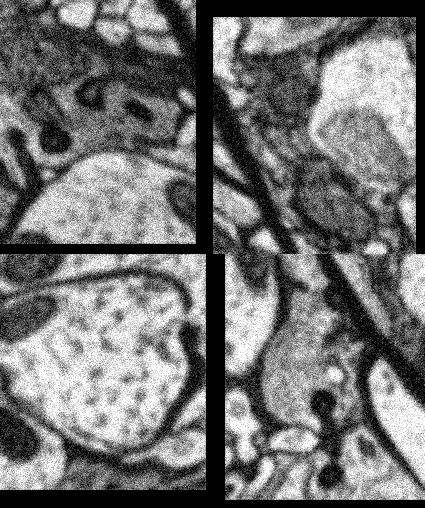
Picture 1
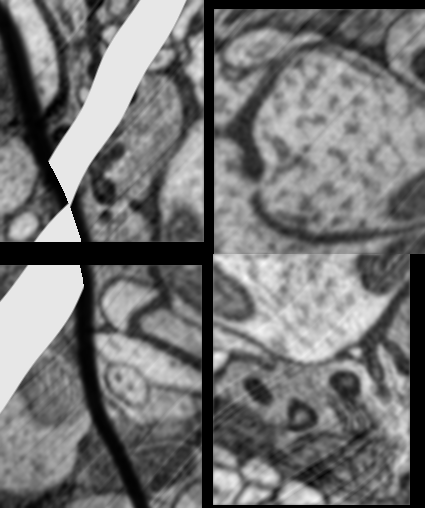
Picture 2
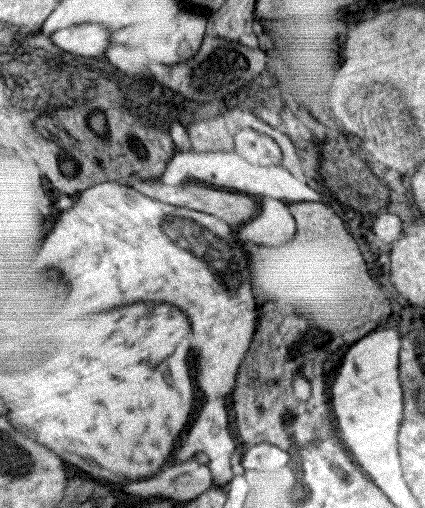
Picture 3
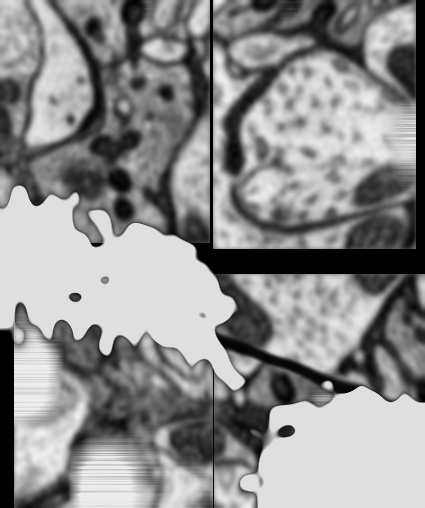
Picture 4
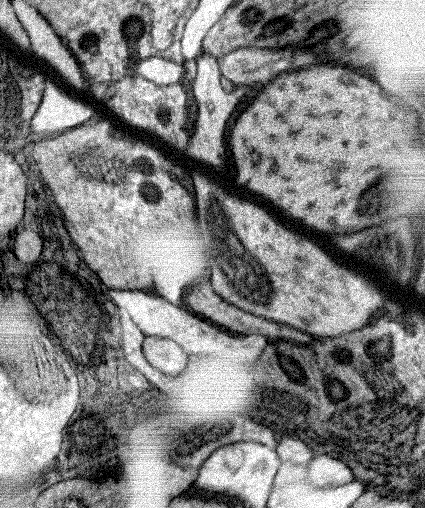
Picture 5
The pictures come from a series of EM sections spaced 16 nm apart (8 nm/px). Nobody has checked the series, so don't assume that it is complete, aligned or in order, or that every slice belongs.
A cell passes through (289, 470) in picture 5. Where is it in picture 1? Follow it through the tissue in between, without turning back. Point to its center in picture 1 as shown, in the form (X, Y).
(116, 6)

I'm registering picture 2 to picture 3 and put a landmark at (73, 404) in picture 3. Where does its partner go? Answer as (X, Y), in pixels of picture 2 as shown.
(375, 128)

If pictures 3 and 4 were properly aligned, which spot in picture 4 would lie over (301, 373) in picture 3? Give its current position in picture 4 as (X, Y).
(123, 119)

